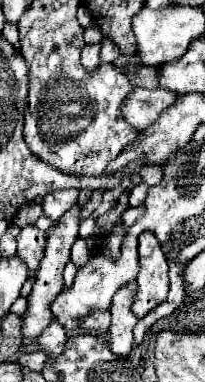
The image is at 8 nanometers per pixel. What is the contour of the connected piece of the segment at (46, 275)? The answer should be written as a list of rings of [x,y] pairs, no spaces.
[[[74,205],[70,211],[66,211],[66,215],[62,215],[58,227],[54,231],[50,231],[48,235],[48,245],[46,245],[46,253],[44,259],[40,261],[40,267],[36,271],[36,281],[32,285],[32,293],[28,297],[28,313],[24,315],[24,345],[34,343],[34,339],[46,329],[46,323],[52,321],[50,315],[50,303],[58,297],[58,293],[62,291],[62,273],[66,263],[70,261],[70,247],[74,245],[74,241],[78,239],[78,229],[80,229],[80,207]]]

